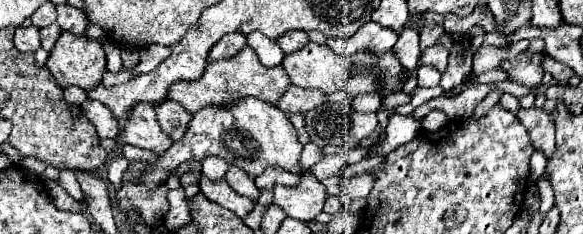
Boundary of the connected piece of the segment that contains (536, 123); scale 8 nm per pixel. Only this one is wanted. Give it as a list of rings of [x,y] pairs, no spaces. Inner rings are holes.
[[[528,108],[528,110],[518,110],[518,120],[526,126],[532,144],[536,148],[542,148],[542,152],[550,158],[554,154],[554,124],[546,112],[540,108]]]

